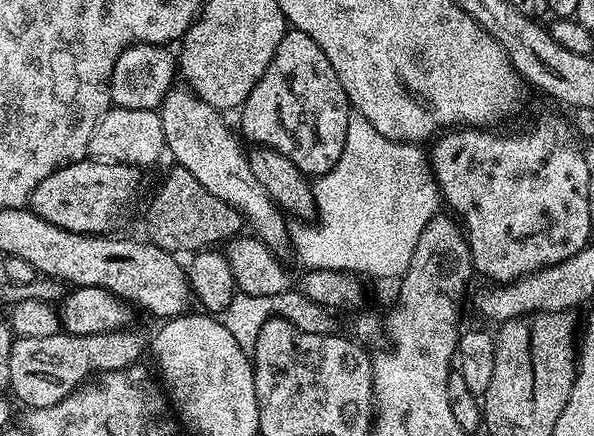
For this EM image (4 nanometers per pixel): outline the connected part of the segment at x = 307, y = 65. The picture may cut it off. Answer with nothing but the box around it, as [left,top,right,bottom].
[240,30,352,174]

